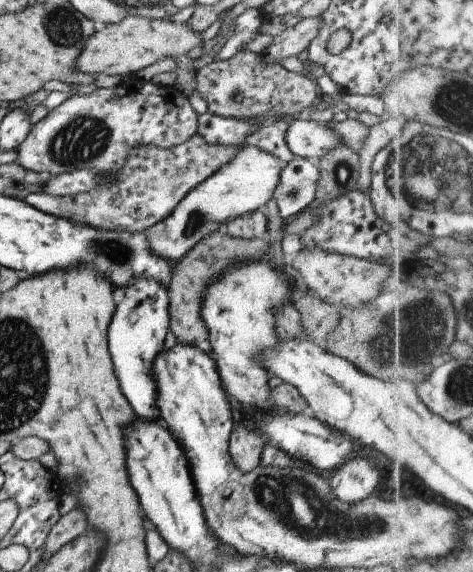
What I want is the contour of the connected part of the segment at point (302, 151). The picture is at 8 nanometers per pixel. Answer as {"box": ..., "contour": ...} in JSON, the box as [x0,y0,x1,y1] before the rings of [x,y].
{"box":[284,119,343,161],"contour":[[[307,119],[292,121],[284,140],[293,155],[313,161],[343,144],[340,135],[327,123]]]}

